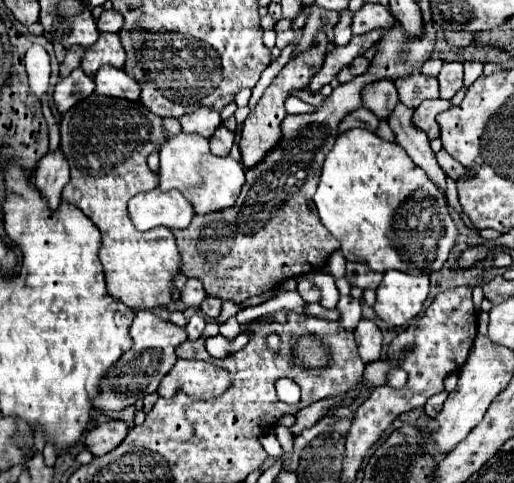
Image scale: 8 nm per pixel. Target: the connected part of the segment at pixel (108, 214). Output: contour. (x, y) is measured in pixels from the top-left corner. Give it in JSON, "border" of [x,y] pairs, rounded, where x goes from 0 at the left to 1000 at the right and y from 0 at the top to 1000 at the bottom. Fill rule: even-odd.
{"border":[[[216,209],[208,222],[189,222],[189,226],[161,226],[146,217],[134,226],[123,246],[119,246],[119,317],[138,342],[138,375],[126,387],[119,416],[146,424],[158,433],[196,478],[196,516],[193,516],[193,536],[204,561],[204,582],[208,582],[208,602],[216,615],[232,619],[255,640],[270,636],[313,636],[333,623],[333,578],[337,569],[348,565],[352,536],[348,520],[340,507],[340,491],[329,474],[321,470],[302,470],[282,482],[267,478],[259,462],[247,449],[247,416],[274,400],[290,395],[309,383],[309,366],[286,346],[286,325],[298,313],[309,313],[325,284],[317,271],[317,246],[298,238],[282,217],[270,209]]]}

